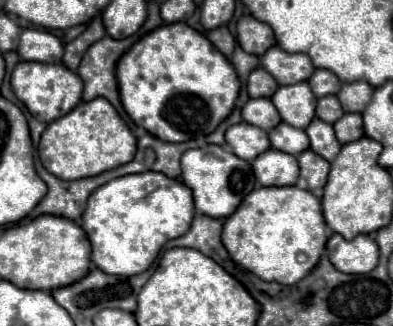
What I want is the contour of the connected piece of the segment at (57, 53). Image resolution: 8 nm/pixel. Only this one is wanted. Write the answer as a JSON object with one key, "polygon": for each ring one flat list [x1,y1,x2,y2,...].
{"polygon":[[28,28,20,36,18,54,22,60,60,62,64,54,64,46,49,30]]}

